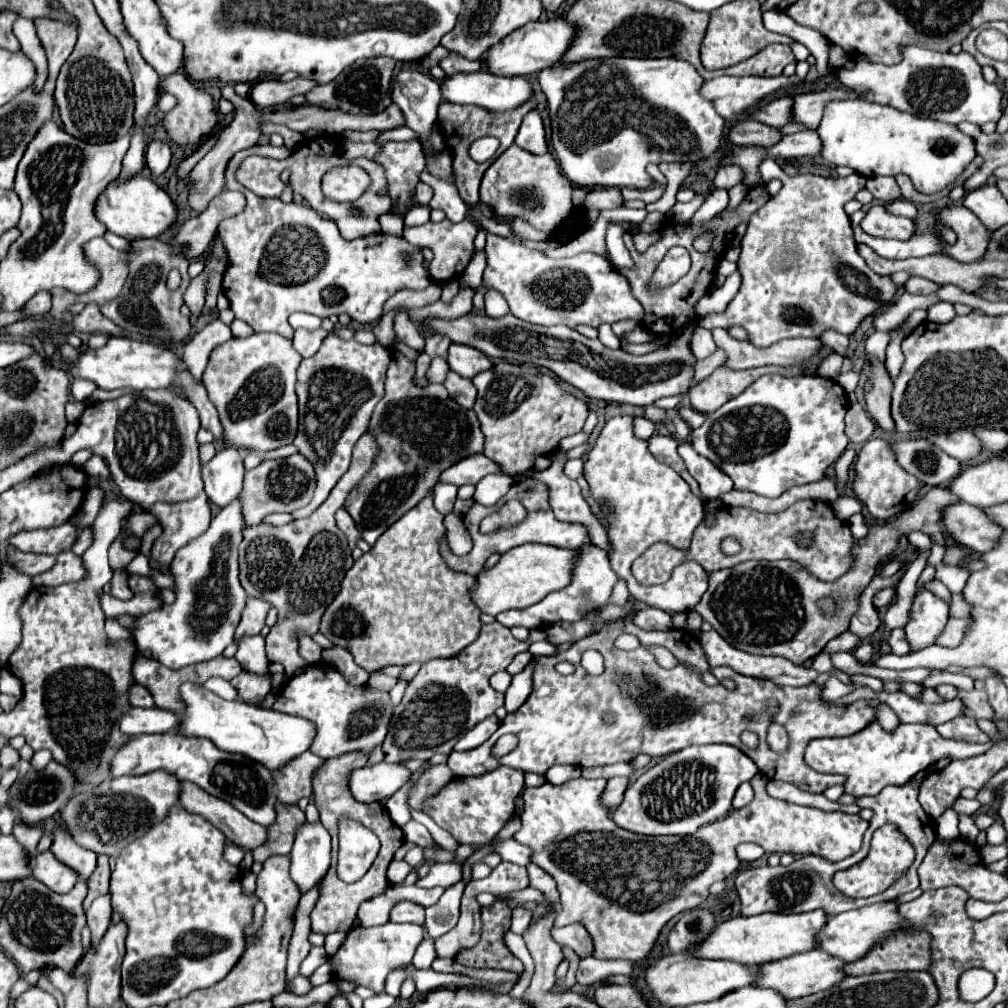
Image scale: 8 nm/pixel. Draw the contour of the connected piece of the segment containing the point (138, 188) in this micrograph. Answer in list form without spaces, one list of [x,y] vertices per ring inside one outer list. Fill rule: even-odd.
[[[142,175],[132,177],[130,181],[120,181],[120,179],[112,181],[110,187],[100,195],[100,199],[96,203],[96,213],[108,231],[112,231],[128,241],[160,237],[178,219],[176,203],[168,197],[168,193],[162,191],[152,179],[142,177]]]

